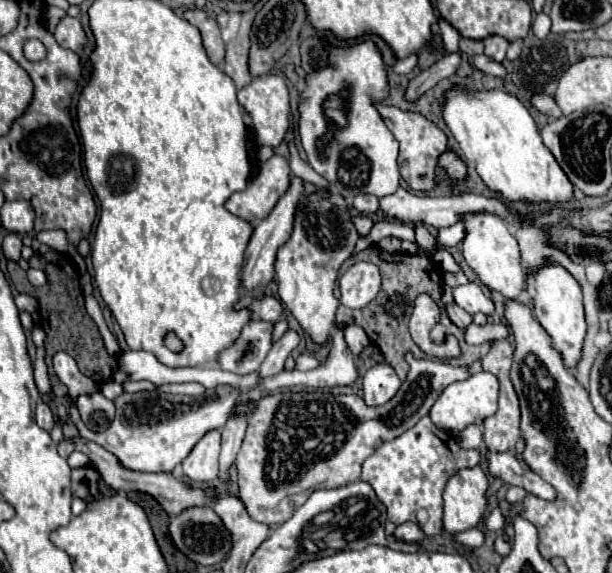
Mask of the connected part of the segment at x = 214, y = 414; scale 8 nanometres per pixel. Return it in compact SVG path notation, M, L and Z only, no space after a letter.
M59 351L53 355L53 369L57 377L67 385L71 406L69 415L75 423L79 435L99 443L103 449L113 453L119 463L125 469L139 471L139 473L153 473L153 471L175 471L181 461L189 455L189 451L195 447L195 443L211 429L221 429L229 417L231 411L247 411L247 405L235 407L235 397L241 393L239 389L233 387L215 387L207 389L205 395L199 397L189 397L189 395L171 395L171 393L161 393L161 391L139 391L139 393L123 393L119 395L115 403L115 419L111 421L109 429L103 433L91 433L83 421L81 421L77 405L79 395L93 395L97 393L97 385L85 377L79 369L73 357L67 353Z

